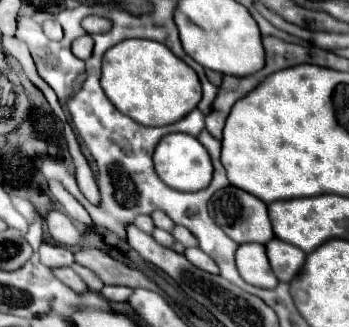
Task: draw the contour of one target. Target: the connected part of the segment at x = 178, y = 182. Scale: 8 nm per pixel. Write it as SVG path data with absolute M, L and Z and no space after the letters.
M184 132L168 134L158 142L154 150L154 166L156 166L156 174L160 176L164 184L168 184L174 190L182 190L182 192L196 192L196 190L206 188L214 172L208 150L194 136L184 134Z

